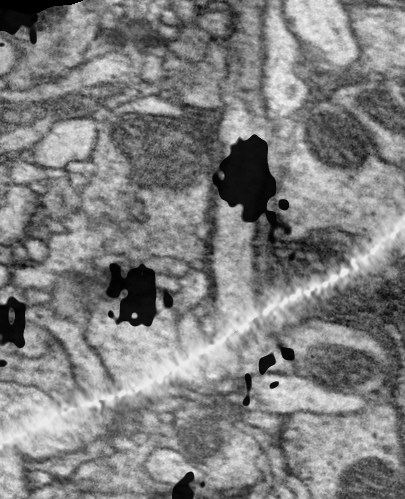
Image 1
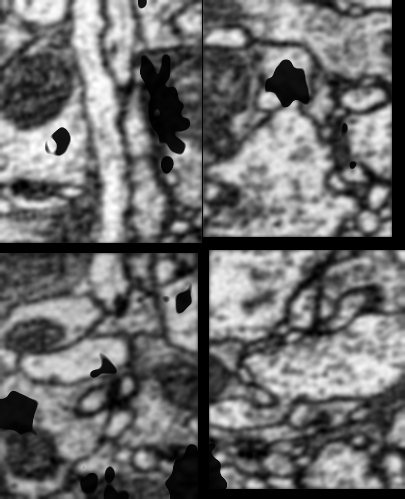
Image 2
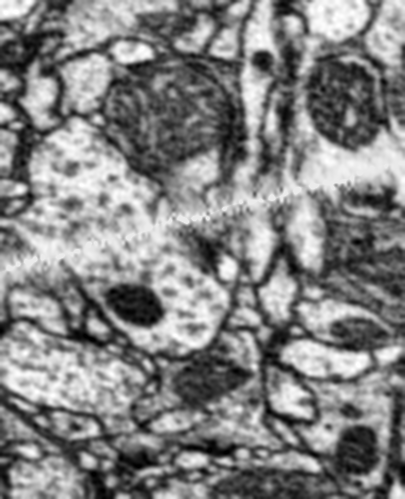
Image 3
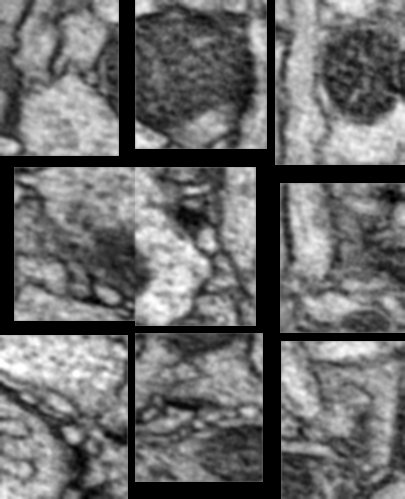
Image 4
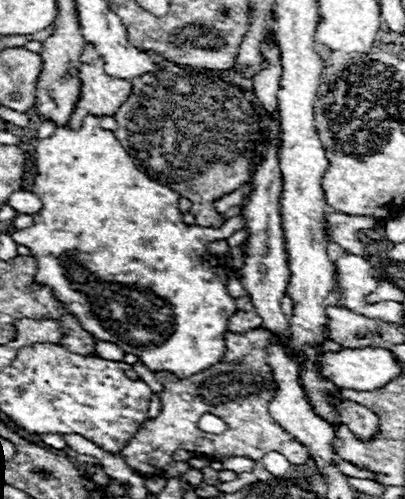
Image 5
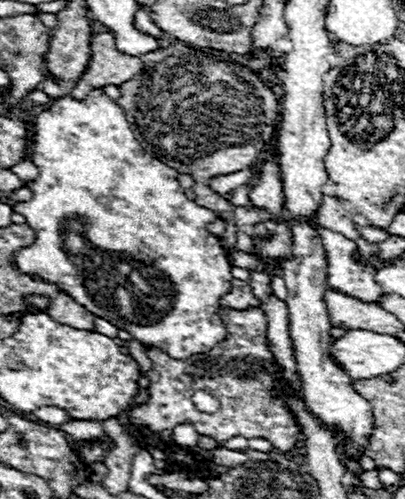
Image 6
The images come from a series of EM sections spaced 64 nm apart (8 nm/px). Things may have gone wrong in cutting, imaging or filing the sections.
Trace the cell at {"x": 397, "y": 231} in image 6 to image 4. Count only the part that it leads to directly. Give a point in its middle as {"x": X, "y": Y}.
{"x": 401, "y": 213}

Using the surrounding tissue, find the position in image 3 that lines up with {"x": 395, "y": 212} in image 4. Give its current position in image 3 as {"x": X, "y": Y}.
{"x": 392, "y": 220}

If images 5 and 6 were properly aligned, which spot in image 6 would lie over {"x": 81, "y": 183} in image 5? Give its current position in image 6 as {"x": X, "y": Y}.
{"x": 84, "y": 157}

